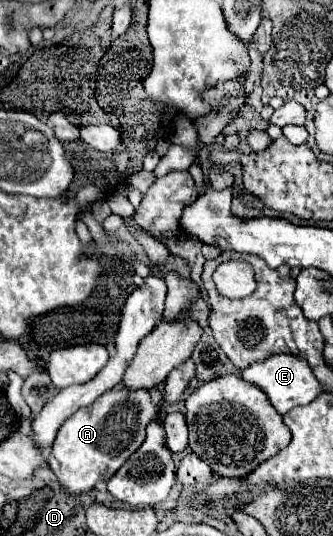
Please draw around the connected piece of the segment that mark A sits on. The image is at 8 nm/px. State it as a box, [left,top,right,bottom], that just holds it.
[48,388,160,494]

